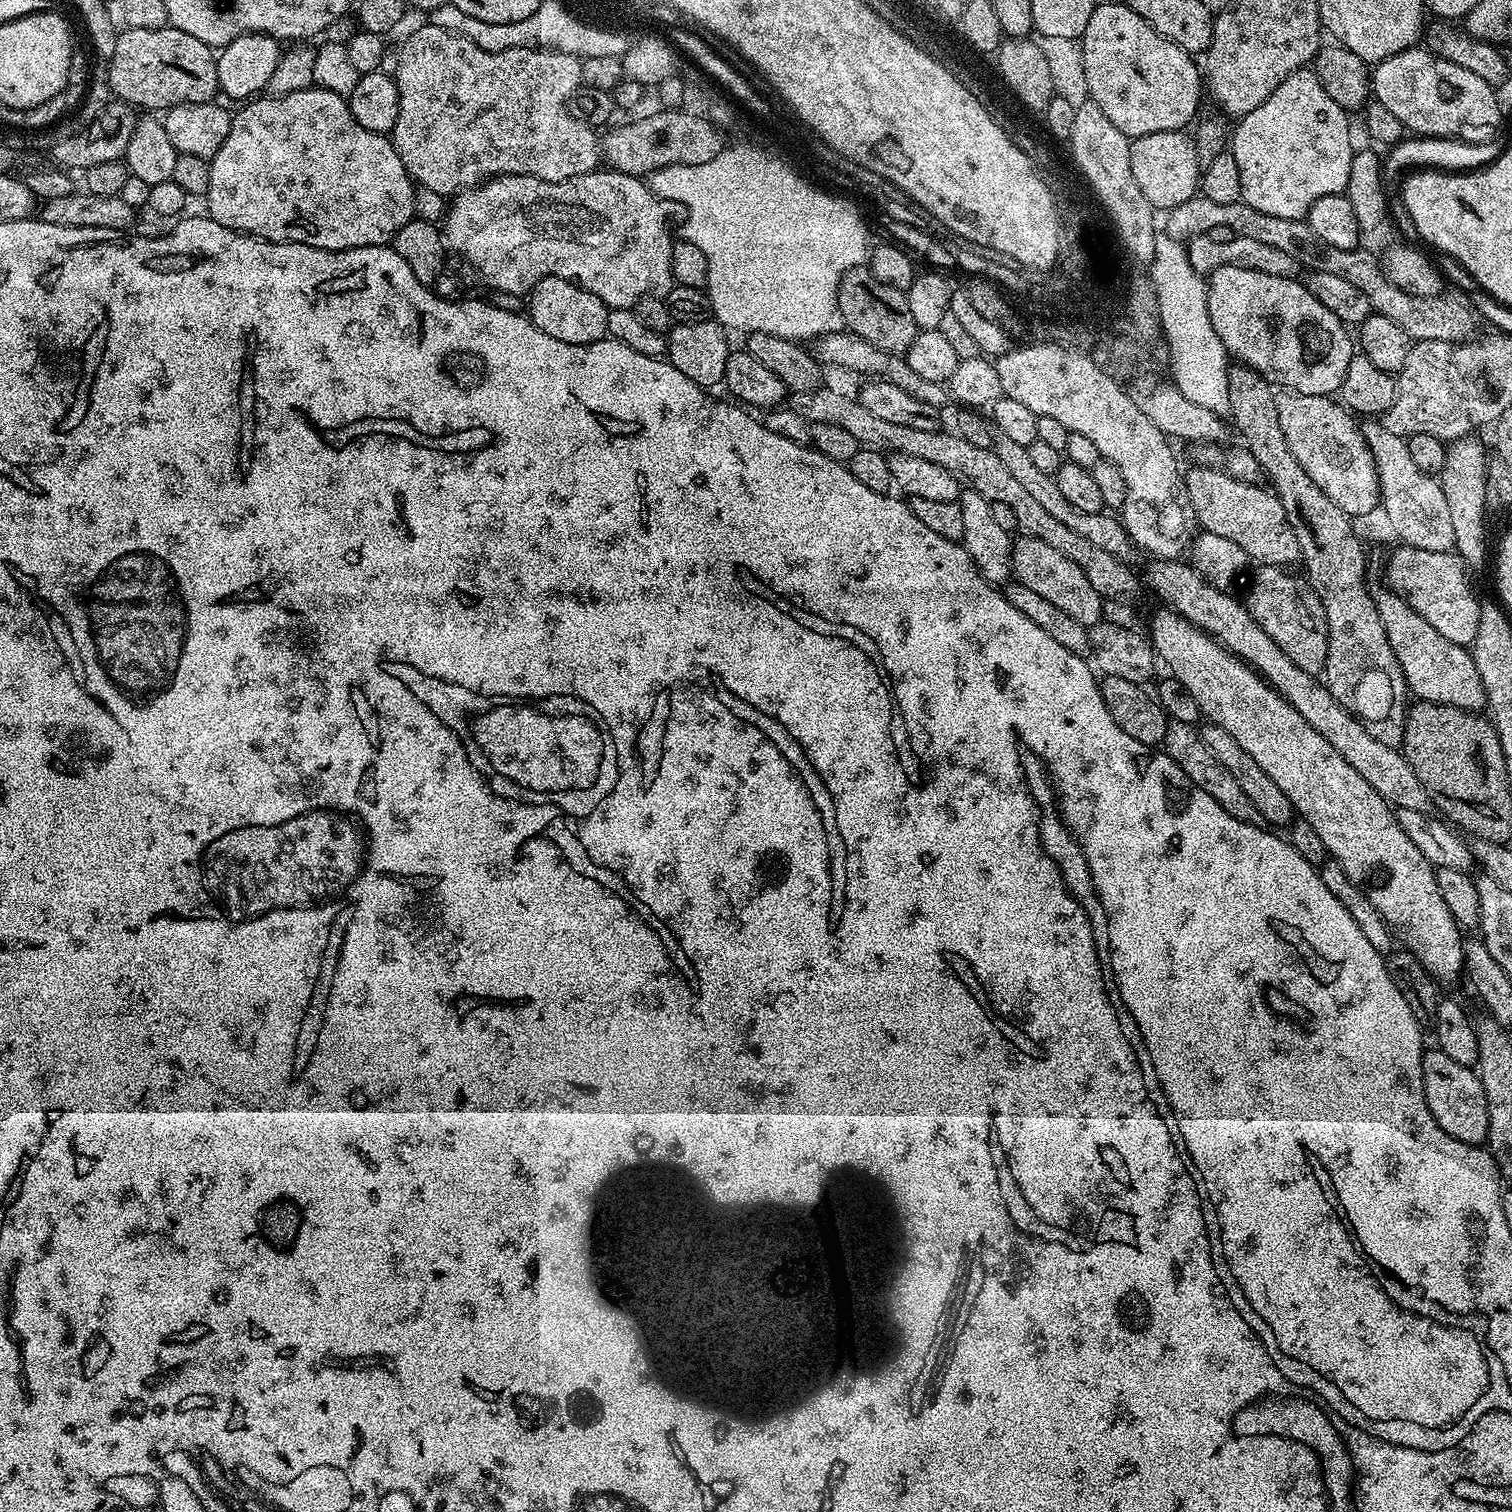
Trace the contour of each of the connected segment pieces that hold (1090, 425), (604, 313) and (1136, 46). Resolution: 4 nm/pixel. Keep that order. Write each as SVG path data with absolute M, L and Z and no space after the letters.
M1028 344L1025 348L1013 347L1006 354L995 357L998 370L998 382L1002 382L1003 395L1015 398L1020 405L1034 410L1036 417L1045 416L1062 422L1069 432L1077 432L1090 438L1098 446L1103 459L1114 462L1126 478L1126 502L1122 509L1122 523L1130 534L1137 549L1153 552L1153 557L1161 560L1179 560L1192 547L1192 541L1198 532L1198 523L1187 494L1185 473L1172 453L1169 437L1165 436L1140 408L1135 399L1124 393L1124 388L1115 375L1107 376L1091 355L1072 348L1063 348L1060 344Z
M542 278L526 297L526 315L532 324L538 326L542 334L550 334L550 338L558 338L558 342L567 344L593 344L605 339L608 336L608 310L608 305L598 298L598 294L590 294L590 290L566 278Z
M1118 2L1112 4L1097 3L1094 14L1090 14L1090 23L1086 26L1082 37L1084 48L1084 64L1085 78L1083 83L1088 86L1087 95L1098 106L1102 106L1102 114L1106 114L1106 118L1110 118L1110 122L1114 122L1114 126L1118 126L1118 130L1122 130L1122 134L1129 138L1137 136L1145 136L1146 134L1154 134L1155 132L1179 132L1187 129L1187 124L1197 119L1196 107L1200 104L1200 92L1202 96L1202 72L1189 53L1184 52L1178 46L1174 46L1174 42L1170 42L1166 38L1162 38L1153 28L1146 22L1142 22L1142 18L1138 18L1138 14L1134 14L1134 10L1130 10L1126 6L1122 6Z

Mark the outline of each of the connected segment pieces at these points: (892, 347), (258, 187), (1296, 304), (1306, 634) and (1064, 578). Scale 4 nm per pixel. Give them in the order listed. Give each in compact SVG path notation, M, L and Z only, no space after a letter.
M861 266L846 270L846 274L840 276L836 297L838 310L842 314L842 322L847 331L878 346L878 350L883 352L907 353L918 329L914 322L914 314L910 314L910 302L905 289L886 286L886 282L878 282L871 267Z
M313 86L285 96L264 94L259 98L249 99L243 106L245 108L240 113L236 112L232 116L232 125L229 128L229 134L226 135L226 140L210 159L210 186L206 197L206 203L208 203L206 212L214 222L235 232L244 232L248 236L259 236L262 240L272 240L276 244L305 244L322 250L341 252L351 248L391 245L398 230L402 230L402 226L406 226L406 222L410 222L415 217L417 185L408 175L406 166L402 166L402 158L398 158L391 139L388 136L380 136L376 132L366 130L366 126L358 126L358 122L354 122L354 114L350 114L348 101L344 96L332 93L331 90L323 87Z
M1222 266L1206 280L1208 317L1229 357L1260 372L1269 384L1281 384L1281 389L1311 396L1339 393L1346 366L1350 366L1354 355L1353 337L1348 337L1346 325L1310 292L1307 283L1298 281L1290 276L1267 276L1242 266Z
M1260 564L1248 584L1248 613L1278 644L1285 654L1298 666L1298 670L1306 670L1306 674L1319 677L1326 666L1328 650L1328 627L1326 626L1326 610L1322 610L1322 602L1318 602L1318 594L1308 585L1303 575L1291 576L1291 571L1283 567Z
M1021 535L1012 546L1012 576L1015 583L1027 586L1042 598L1046 598L1058 610L1070 614L1070 618L1082 622L1085 626L1101 623L1100 616L1106 608L1105 601L1100 599L1098 590L1090 586L1090 578L1077 564L1070 562L1066 554L1058 554L1054 546L1042 542L1033 536Z

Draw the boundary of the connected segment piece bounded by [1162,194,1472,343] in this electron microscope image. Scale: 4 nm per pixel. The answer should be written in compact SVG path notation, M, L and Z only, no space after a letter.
M1203 194L1194 195L1186 202L1169 209L1165 216L1167 216L1166 222L1164 224L1163 221L1162 224L1164 234L1175 240L1187 242L1196 236L1207 235L1212 227L1228 226L1236 236L1257 239L1266 246L1285 251L1301 267L1308 267L1306 269L1309 271L1333 274L1350 282L1366 295L1373 313L1397 322L1413 341L1459 343L1465 341L1472 330L1470 320L1472 312L1463 301L1460 303L1442 294L1438 296L1406 294L1386 278L1375 251L1372 253L1362 246L1354 250L1327 246L1318 234L1314 234L1306 220L1277 218L1274 215L1264 214L1260 210L1254 210L1243 200L1234 203L1213 202Z

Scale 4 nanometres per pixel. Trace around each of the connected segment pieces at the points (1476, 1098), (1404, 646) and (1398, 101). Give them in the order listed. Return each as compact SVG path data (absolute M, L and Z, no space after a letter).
M1438 1050L1425 1051L1422 1058L1422 1082L1424 1097L1430 1106L1430 1114L1434 1114L1434 1122L1450 1134L1450 1138L1458 1138L1458 1142L1483 1145L1488 1139L1488 1107L1486 1094L1482 1090L1479 1075L1472 1068L1459 1065Z
M1381 586L1372 592L1378 606L1378 618L1386 626L1386 638L1390 638L1390 650L1402 666L1404 682L1409 693L1416 695L1417 701L1429 700L1435 704L1445 704L1476 712L1485 707L1482 678L1478 678L1478 666L1474 666L1471 651L1465 645L1442 638L1422 614L1418 614L1408 603L1387 587Z
M1413 46L1380 61L1371 69L1372 91L1375 103L1386 106L1394 118L1404 124L1409 133L1417 137L1455 137L1458 140L1485 142L1496 136L1500 124L1500 100L1497 89L1491 88L1478 74L1454 62L1435 56L1424 46Z

